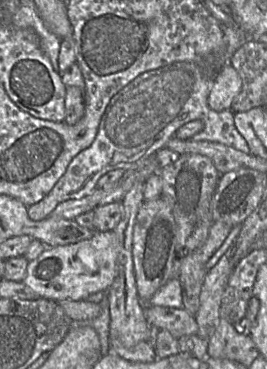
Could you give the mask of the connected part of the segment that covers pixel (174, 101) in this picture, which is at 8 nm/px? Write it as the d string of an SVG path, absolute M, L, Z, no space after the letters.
M188 61L175 62L162 68L145 72L136 77L112 97L101 118L93 143L72 159L64 175L41 201L27 206L29 218L33 221L41 221L50 216L51 212L60 203L67 200L80 199L91 194L97 188L97 182L100 177L109 171L114 169L127 171L137 167L138 164L150 155L164 148L178 129L194 120L202 121L204 128L188 140L194 142L216 142L250 154L248 143L235 127L235 113L232 109L216 112L209 107L208 96L212 86L213 77L207 75L198 64Z

